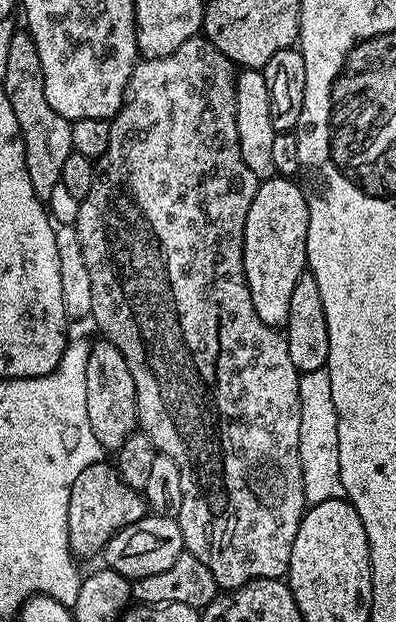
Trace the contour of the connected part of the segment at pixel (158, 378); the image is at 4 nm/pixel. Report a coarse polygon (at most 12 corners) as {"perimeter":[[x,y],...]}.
{"perimeter":[[139,60],[74,229],[229,591],[290,572],[300,376],[252,307],[236,66]]}

